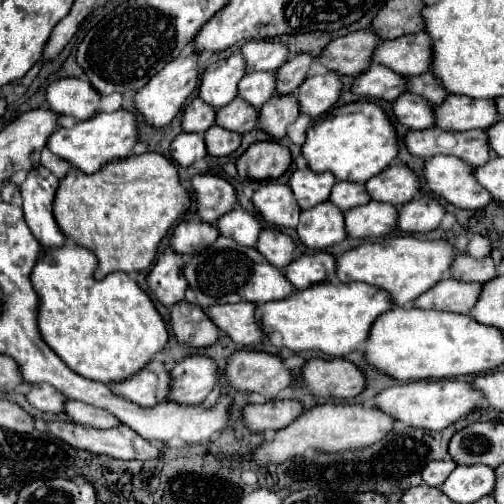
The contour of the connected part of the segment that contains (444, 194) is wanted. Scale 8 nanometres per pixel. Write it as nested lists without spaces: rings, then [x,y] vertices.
[[[433,156],[425,162],[425,180],[435,196],[459,208],[485,208],[493,196],[477,184],[475,170],[457,156]]]

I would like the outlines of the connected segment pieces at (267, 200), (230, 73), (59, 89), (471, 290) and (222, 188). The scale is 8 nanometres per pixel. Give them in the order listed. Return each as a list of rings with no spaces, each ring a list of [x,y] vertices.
[[[267,182],[253,194],[253,204],[261,216],[281,228],[297,228],[301,208],[287,184]]]
[[[241,52],[231,54],[227,60],[219,60],[211,66],[207,66],[199,96],[213,104],[215,108],[221,108],[229,104],[237,96],[237,84],[247,74],[245,70],[245,58]]]
[[[63,78],[47,88],[45,104],[57,112],[77,120],[89,120],[99,112],[101,94],[87,78]]]
[[[453,278],[441,280],[429,292],[421,294],[415,300],[415,306],[423,310],[449,310],[449,312],[467,314],[479,300],[481,286],[483,284],[463,282],[463,280],[453,280]]]
[[[197,174],[191,180],[191,186],[197,196],[197,210],[203,222],[217,222],[223,214],[237,206],[235,188],[221,176]]]

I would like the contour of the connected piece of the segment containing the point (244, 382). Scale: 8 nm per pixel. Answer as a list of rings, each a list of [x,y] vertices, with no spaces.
[[[255,350],[235,352],[229,358],[225,376],[233,388],[243,392],[257,392],[269,400],[293,384],[293,374],[283,364],[281,356]]]

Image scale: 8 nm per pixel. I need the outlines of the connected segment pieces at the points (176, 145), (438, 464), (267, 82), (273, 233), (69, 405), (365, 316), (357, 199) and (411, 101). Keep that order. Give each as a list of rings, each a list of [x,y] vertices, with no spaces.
[[[179,134],[173,142],[171,142],[171,156],[175,162],[179,162],[181,166],[191,166],[195,160],[201,160],[207,156],[207,146],[203,136],[199,134]]]
[[[433,460],[423,468],[423,482],[427,486],[439,488],[447,480],[447,476],[453,472],[455,466],[457,464],[453,464],[453,460]]]
[[[251,72],[247,74],[239,84],[239,96],[243,100],[249,100],[255,108],[261,108],[273,94],[277,86],[277,74],[275,72]]]
[[[267,228],[261,232],[259,242],[257,242],[257,250],[277,268],[285,268],[293,256],[295,256],[295,242],[289,234],[275,230],[275,228]]]
[[[77,400],[65,402],[65,414],[69,414],[77,424],[91,426],[91,428],[117,428],[121,424],[111,412]]]
[[[321,282],[285,300],[259,304],[257,318],[267,336],[279,332],[283,346],[293,352],[319,350],[327,356],[345,356],[367,342],[373,322],[391,308],[389,292],[365,282]]]
[[[337,182],[333,186],[333,192],[331,192],[329,200],[333,204],[337,204],[343,212],[347,212],[353,206],[367,204],[371,198],[369,198],[363,182]]]
[[[405,92],[401,94],[395,104],[393,110],[399,118],[401,124],[413,128],[413,130],[423,130],[423,128],[433,128],[435,126],[435,108],[431,106],[431,102],[419,94],[411,94]]]

